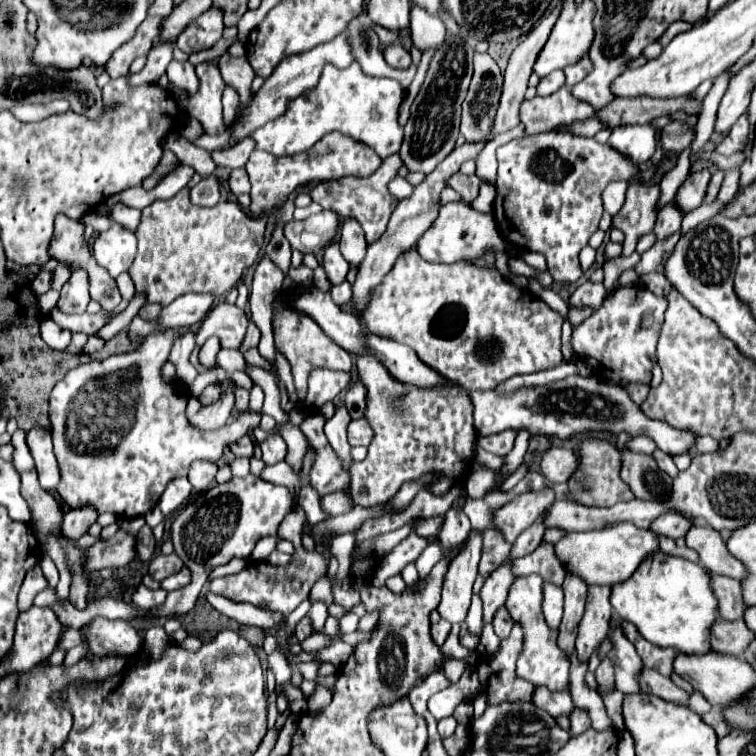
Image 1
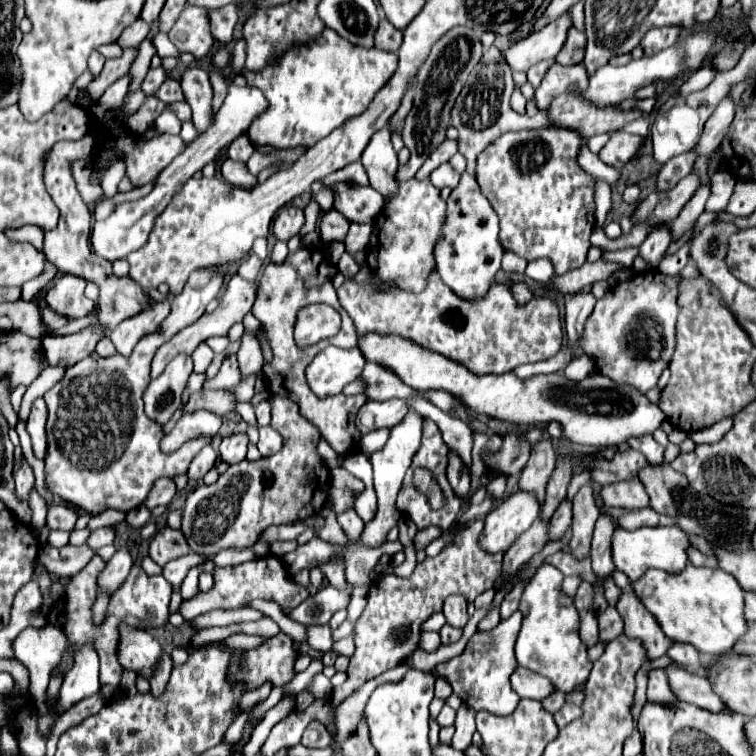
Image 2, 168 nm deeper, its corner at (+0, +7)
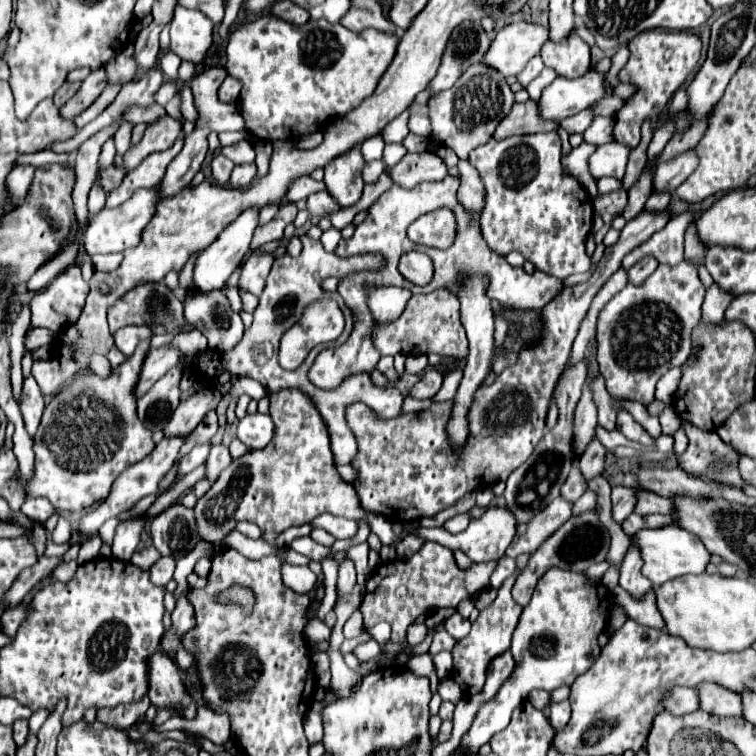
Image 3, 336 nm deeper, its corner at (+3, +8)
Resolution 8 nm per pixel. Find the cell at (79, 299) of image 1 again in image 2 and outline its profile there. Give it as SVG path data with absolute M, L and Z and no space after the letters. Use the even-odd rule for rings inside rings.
M59 275L51 289L47 291L45 301L49 307L61 315L67 315L71 319L85 317L93 311L95 303L85 297L85 279L75 275Z

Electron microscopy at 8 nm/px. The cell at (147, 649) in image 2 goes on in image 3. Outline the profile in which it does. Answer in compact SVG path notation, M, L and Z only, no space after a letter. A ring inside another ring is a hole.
M162 652L150 656L150 690L148 698L154 706L174 710L182 718L196 718L198 704L188 694L176 664Z

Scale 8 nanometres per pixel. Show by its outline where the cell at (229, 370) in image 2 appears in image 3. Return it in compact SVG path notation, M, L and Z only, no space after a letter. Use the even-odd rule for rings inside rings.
M194 286L186 288L184 316L196 330L206 336L208 348L226 352L234 348L244 334L242 318L238 312L232 310L222 290L200 292Z

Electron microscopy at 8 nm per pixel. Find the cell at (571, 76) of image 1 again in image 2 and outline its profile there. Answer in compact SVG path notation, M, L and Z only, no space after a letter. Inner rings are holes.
M573 29L573 31L569 31L569 39L567 39L565 47L557 55L557 63L575 65L575 63L583 61L583 55L585 55L585 33L581 33L579 29Z

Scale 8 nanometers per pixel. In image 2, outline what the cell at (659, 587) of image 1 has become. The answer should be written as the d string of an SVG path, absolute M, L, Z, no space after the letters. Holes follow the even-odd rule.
M685 565L685 571L669 573L649 569L641 579L631 583L635 595L643 601L647 611L657 619L663 633L679 643L691 643L703 659L713 659L731 651L733 643L745 633L743 617L743 589L733 575L723 569Z

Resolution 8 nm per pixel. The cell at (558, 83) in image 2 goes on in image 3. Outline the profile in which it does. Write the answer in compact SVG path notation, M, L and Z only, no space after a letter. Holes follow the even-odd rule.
M576 30L558 44L548 40L542 46L540 56L546 66L558 72L558 76L578 78L590 70L590 46L576 34Z

